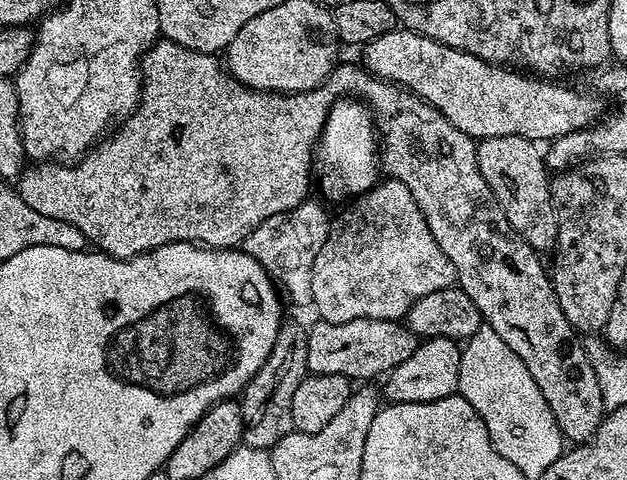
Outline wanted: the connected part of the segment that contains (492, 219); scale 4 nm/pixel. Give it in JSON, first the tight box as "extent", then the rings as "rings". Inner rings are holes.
{"extent":[16,39,607,443],"rings":[[[159,39],[142,56],[140,66],[142,96],[139,97],[134,112],[125,118],[113,132],[103,136],[102,140],[89,153],[78,158],[77,161],[59,163],[52,160],[45,163],[34,163],[23,169],[16,181],[20,199],[24,199],[24,203],[28,203],[28,207],[32,207],[32,211],[40,211],[40,215],[49,215],[52,219],[64,219],[64,223],[72,223],[72,227],[78,228],[97,252],[117,257],[119,261],[129,257],[139,257],[142,253],[152,251],[156,247],[164,247],[173,241],[191,241],[193,245],[204,245],[208,249],[233,249],[241,246],[248,239],[248,235],[251,235],[252,231],[255,231],[256,227],[264,222],[264,219],[269,219],[272,215],[278,215],[281,212],[290,212],[297,205],[304,204],[308,200],[311,196],[310,185],[312,189],[312,170],[316,165],[318,141],[322,137],[322,128],[328,119],[330,109],[339,99],[345,97],[357,99],[369,106],[376,118],[376,128],[380,134],[380,165],[385,176],[404,183],[404,187],[408,187],[408,191],[412,191],[412,199],[416,199],[416,203],[432,231],[432,239],[436,239],[436,243],[440,243],[440,251],[444,251],[444,255],[448,255],[448,259],[452,263],[457,288],[463,289],[468,295],[468,299],[472,299],[472,303],[476,303],[483,322],[490,325],[492,331],[496,331],[496,335],[500,335],[500,339],[504,339],[504,343],[508,343],[508,347],[512,347],[512,351],[516,351],[516,355],[520,355],[520,359],[524,359],[524,367],[528,367],[532,379],[536,379],[536,387],[540,387],[540,395],[544,395],[563,438],[570,443],[590,440],[590,437],[600,427],[602,418],[607,412],[596,372],[593,370],[590,357],[585,354],[579,334],[568,323],[564,311],[560,311],[560,303],[554,294],[554,283],[547,266],[545,269],[538,262],[540,257],[536,250],[516,232],[512,223],[508,223],[496,195],[492,195],[492,187],[488,187],[488,183],[484,183],[484,175],[480,175],[478,166],[478,147],[475,138],[469,137],[464,131],[460,131],[452,123],[448,123],[448,119],[444,119],[444,115],[440,115],[440,111],[436,111],[436,107],[432,107],[424,99],[420,99],[409,89],[393,85],[391,81],[382,81],[373,73],[369,73],[361,64],[342,64],[335,64],[323,85],[319,89],[313,89],[310,93],[261,93],[259,89],[250,89],[236,80],[215,54],[192,51],[175,41]]]}

